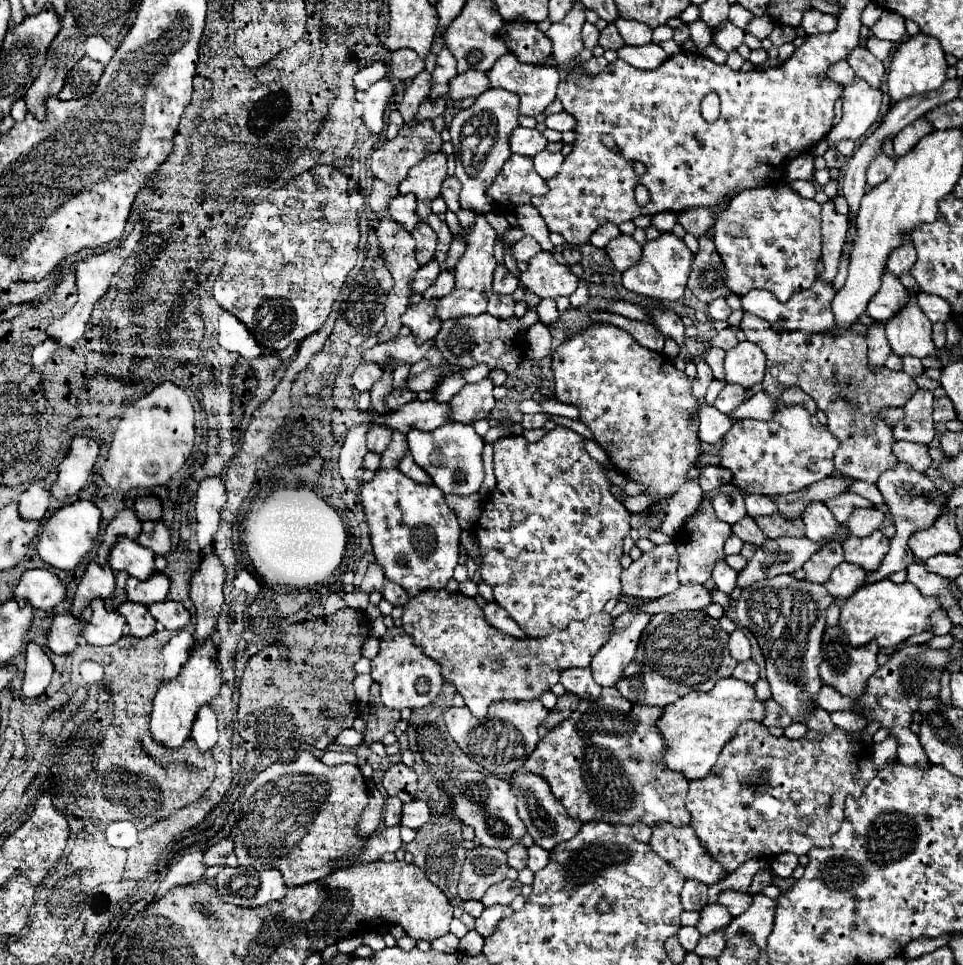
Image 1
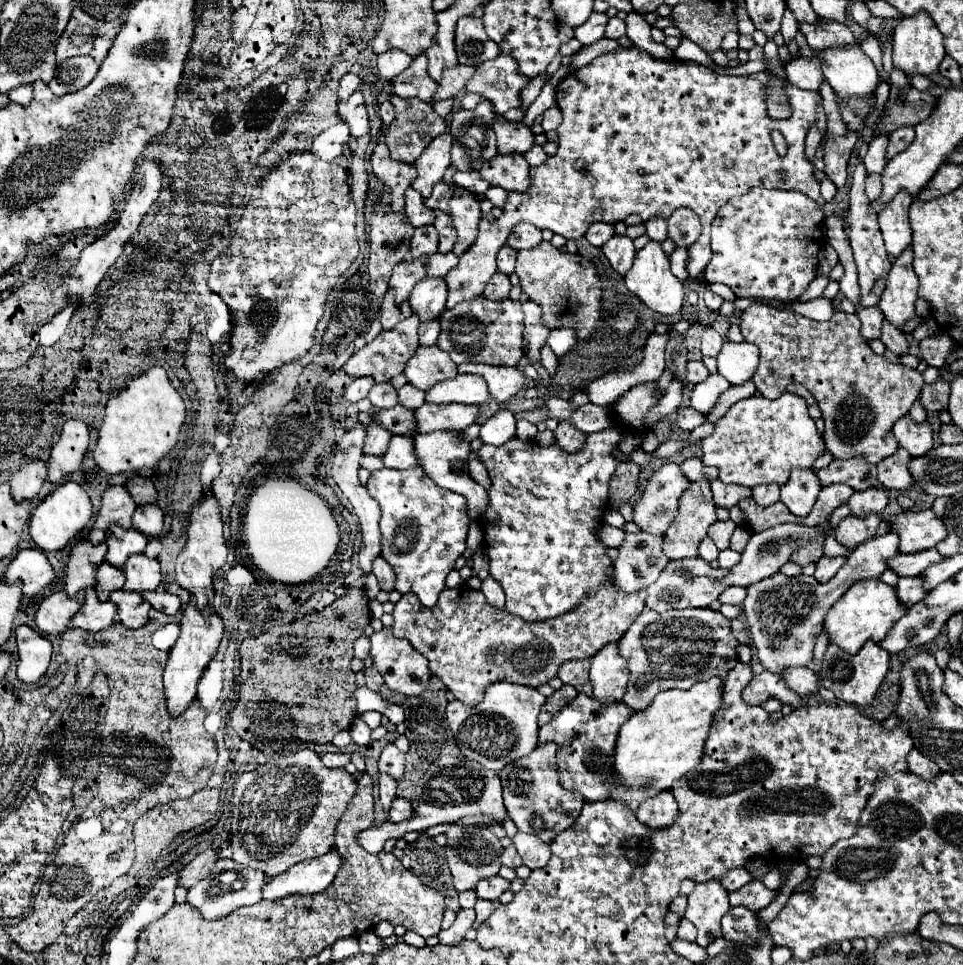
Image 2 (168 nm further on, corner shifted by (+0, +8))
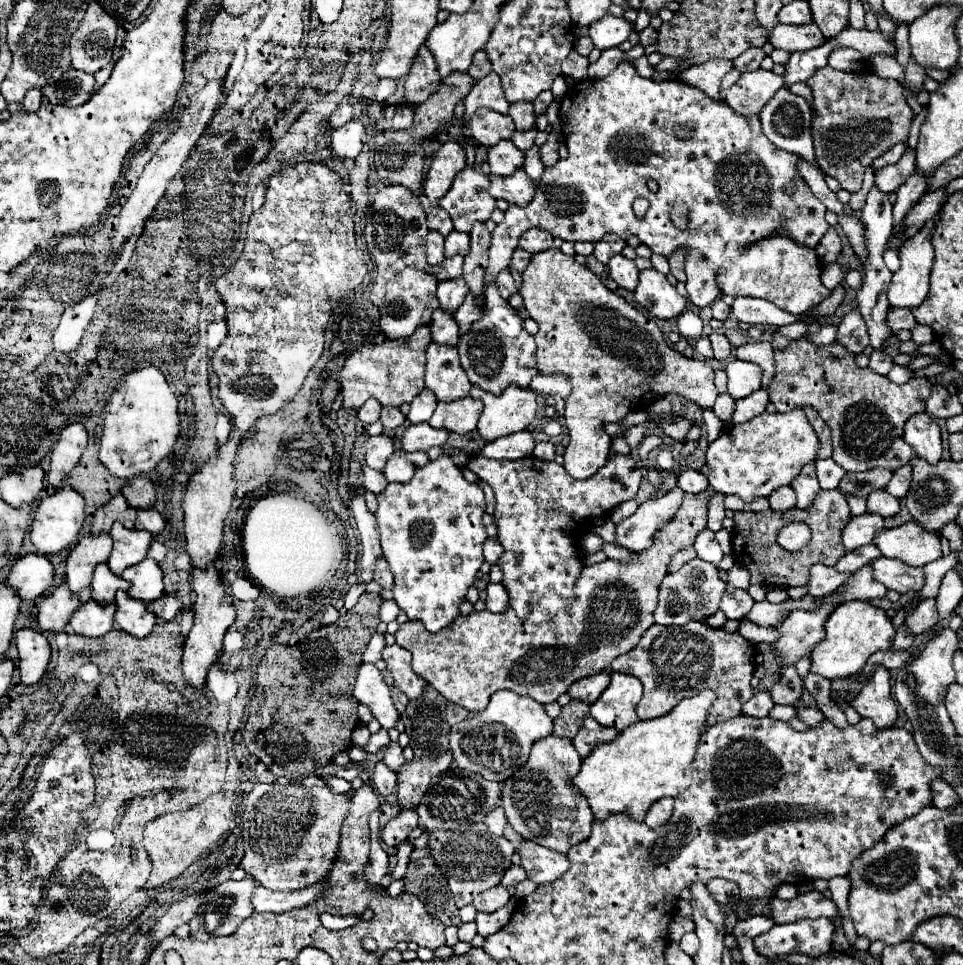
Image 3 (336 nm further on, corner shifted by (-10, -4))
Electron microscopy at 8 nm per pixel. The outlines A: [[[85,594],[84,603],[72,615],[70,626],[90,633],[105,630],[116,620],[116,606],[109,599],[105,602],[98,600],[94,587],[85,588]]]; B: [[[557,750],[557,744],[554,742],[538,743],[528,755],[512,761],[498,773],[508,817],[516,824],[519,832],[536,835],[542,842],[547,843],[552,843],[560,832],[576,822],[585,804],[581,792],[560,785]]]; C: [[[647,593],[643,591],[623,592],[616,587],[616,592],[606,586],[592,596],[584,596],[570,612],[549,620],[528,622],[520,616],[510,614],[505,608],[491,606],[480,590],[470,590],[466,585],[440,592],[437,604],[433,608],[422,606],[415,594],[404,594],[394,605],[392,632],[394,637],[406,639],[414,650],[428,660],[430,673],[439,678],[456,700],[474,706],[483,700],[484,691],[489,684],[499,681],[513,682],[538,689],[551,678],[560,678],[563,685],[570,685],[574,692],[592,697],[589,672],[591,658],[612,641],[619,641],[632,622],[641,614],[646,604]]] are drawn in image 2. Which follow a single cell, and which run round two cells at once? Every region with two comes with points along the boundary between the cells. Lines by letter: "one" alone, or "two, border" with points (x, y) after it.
A: one
B: one
C: two, border (590, 659), (582, 658), (566, 661), (556, 672), (557, 676)

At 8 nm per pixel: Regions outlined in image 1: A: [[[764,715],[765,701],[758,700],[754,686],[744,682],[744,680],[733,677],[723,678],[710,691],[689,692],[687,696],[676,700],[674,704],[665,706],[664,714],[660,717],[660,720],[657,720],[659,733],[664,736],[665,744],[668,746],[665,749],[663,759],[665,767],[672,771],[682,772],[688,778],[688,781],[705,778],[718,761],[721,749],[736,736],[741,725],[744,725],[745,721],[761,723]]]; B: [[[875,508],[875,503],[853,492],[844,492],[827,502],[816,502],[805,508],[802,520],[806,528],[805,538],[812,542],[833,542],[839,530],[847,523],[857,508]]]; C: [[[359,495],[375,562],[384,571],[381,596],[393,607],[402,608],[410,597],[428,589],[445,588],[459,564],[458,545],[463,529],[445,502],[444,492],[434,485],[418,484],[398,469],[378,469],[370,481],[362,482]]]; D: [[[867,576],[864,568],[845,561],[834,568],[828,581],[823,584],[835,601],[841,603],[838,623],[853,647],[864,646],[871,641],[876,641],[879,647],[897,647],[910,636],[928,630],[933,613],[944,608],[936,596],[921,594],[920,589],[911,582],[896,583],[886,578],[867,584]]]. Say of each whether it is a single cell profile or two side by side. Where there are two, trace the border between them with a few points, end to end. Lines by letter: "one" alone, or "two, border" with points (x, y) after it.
A: one
B: two, border (825, 502), (833, 516), (843, 524)
C: two, border (385, 580), (397, 583), (410, 596)
D: two, border (865, 582), (853, 592), (840, 602)

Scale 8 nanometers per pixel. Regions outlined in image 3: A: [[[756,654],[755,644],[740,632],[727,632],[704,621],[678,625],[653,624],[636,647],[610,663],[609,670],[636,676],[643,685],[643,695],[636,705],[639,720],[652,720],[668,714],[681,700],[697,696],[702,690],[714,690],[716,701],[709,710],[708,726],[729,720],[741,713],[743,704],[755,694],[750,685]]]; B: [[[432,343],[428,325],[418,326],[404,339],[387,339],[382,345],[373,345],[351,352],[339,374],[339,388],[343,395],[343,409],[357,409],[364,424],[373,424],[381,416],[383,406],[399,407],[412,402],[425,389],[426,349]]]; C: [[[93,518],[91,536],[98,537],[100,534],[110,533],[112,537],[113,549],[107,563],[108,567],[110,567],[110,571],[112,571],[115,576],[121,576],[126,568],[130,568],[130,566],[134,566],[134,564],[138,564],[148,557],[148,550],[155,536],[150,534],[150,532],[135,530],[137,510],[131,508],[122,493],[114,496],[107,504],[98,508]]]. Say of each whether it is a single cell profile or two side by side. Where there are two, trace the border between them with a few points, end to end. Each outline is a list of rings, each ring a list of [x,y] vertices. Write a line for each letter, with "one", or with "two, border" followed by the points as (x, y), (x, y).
A: one
B: two, border (382, 406), (370, 396), (360, 407)
C: two, border (134, 529), (116, 522), (109, 529), (110, 532)

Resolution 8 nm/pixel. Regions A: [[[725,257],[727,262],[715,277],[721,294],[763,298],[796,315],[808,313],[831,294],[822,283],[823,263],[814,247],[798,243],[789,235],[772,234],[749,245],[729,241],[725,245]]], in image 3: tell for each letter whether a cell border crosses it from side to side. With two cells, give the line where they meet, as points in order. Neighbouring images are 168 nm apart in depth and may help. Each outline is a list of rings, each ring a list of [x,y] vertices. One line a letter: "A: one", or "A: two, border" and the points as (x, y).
A: one

